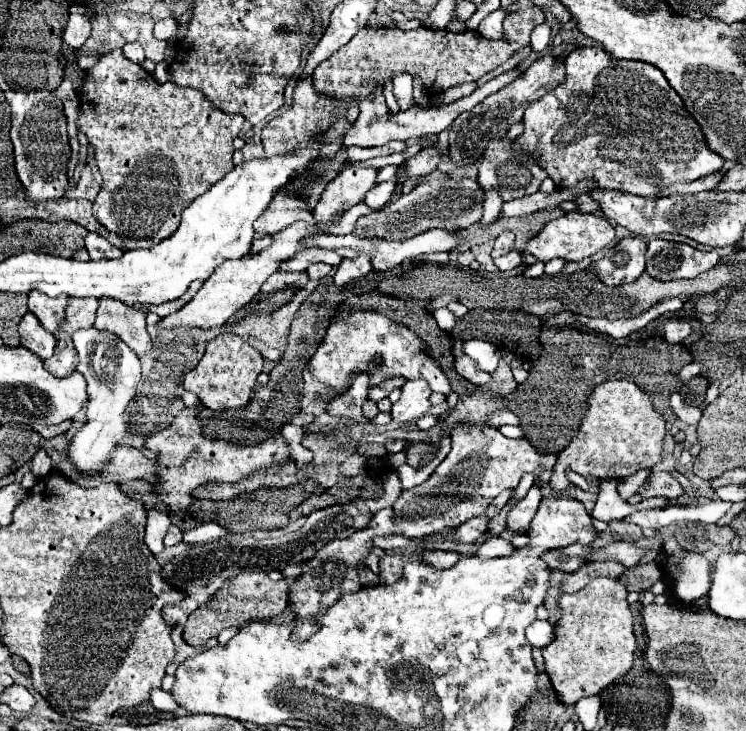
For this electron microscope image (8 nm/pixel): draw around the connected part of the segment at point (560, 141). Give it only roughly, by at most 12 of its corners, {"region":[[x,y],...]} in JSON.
{"region":[[601,47],[513,153],[557,189],[653,195],[723,167],[655,65]]}

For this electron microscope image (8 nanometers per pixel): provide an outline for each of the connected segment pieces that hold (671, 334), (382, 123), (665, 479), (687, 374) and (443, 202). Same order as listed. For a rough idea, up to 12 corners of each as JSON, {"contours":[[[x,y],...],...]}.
{"contours":[[[671,319],[665,325],[665,339],[671,345],[691,335],[687,319]],[[507,71],[441,107],[391,115],[383,87],[359,103],[343,147],[379,147],[447,129],[517,79]],[[653,471],[639,487],[641,499],[677,499],[685,491],[665,471]],[[689,363],[679,371],[681,379],[703,375],[701,363]],[[437,177],[359,217],[353,233],[401,241],[469,229],[485,193]]]}

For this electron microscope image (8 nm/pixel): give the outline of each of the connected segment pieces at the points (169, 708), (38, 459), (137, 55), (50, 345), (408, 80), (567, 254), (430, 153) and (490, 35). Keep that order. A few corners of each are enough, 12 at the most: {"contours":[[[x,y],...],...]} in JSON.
{"contours":[[[153,689],[151,703],[160,712],[174,712],[179,705],[163,689]],[[41,448],[31,459],[32,473],[45,477],[51,458]],[[139,43],[123,47],[125,57],[133,63],[143,63],[143,47]],[[33,313],[19,323],[21,345],[41,359],[53,355],[57,341]],[[411,73],[393,77],[399,107],[407,109],[413,103]],[[573,211],[525,251],[543,263],[581,261],[613,241],[605,217]],[[431,145],[403,167],[405,179],[429,175],[437,169],[443,149]],[[493,11],[480,22],[477,31],[488,39],[503,39],[506,12]]]}

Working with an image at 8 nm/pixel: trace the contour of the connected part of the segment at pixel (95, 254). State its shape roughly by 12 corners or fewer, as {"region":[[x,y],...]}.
{"region":[[97,233],[85,237],[93,261],[117,259],[121,249]]}

